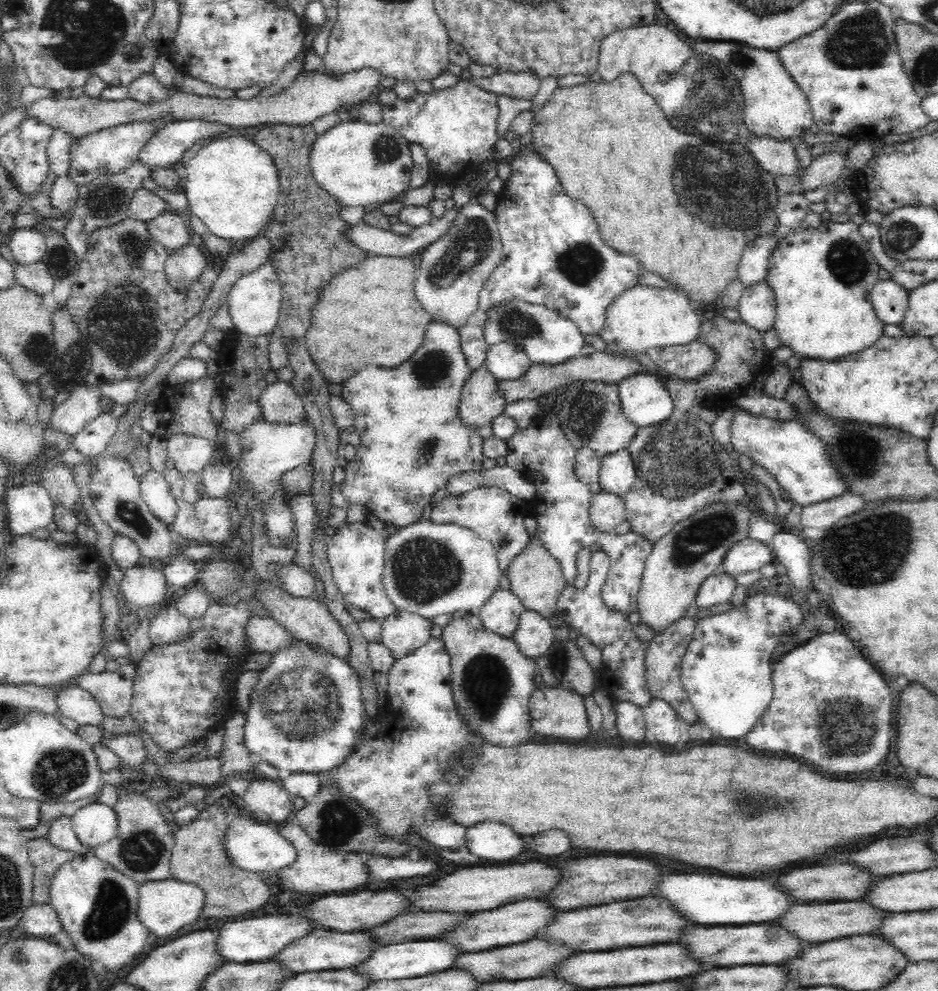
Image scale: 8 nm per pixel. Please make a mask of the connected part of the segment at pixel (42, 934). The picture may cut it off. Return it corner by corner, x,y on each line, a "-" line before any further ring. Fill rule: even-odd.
33,903
30,908
26,908
18,928
23,927
30,937
47,940
63,931
58,913
50,903
42,905

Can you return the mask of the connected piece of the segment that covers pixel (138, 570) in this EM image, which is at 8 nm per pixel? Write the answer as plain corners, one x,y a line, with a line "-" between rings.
143,562
124,571
119,590
126,602
124,611
132,612
140,607
152,608
170,593
162,567

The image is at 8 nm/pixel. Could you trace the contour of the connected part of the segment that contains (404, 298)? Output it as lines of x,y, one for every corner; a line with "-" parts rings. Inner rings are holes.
368,256
356,267
334,276
322,290
304,340
329,384
345,383
368,364
396,367
414,354
424,338
429,314
414,294
417,268
414,257

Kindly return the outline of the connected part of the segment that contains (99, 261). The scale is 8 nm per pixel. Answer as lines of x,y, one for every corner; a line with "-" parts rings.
127,217
112,226
97,228
88,236
86,256
77,264
76,284
71,288
66,306
90,349
91,368
85,378
87,385
116,384
149,373
160,357
172,348
178,330
201,312
218,274
209,265
196,282
186,286
186,290
174,290
165,273
167,257
166,249
151,240
147,224
137,219

